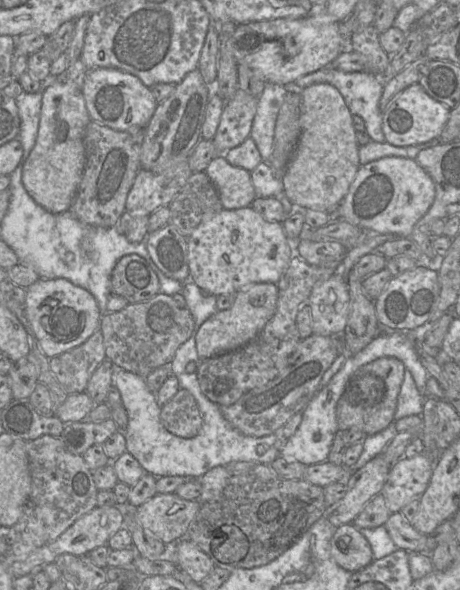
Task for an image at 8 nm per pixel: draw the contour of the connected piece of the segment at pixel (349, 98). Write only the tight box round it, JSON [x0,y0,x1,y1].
[293,67,386,142]

